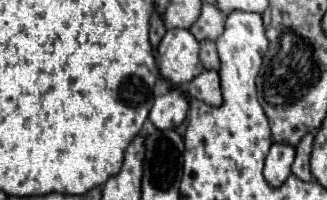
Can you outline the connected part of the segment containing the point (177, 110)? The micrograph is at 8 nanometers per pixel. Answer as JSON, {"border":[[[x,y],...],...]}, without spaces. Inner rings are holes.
{"border":[[[173,88],[163,96],[155,98],[155,104],[149,112],[149,120],[159,128],[159,130],[171,130],[177,128],[189,110],[189,98],[185,92]]]}

